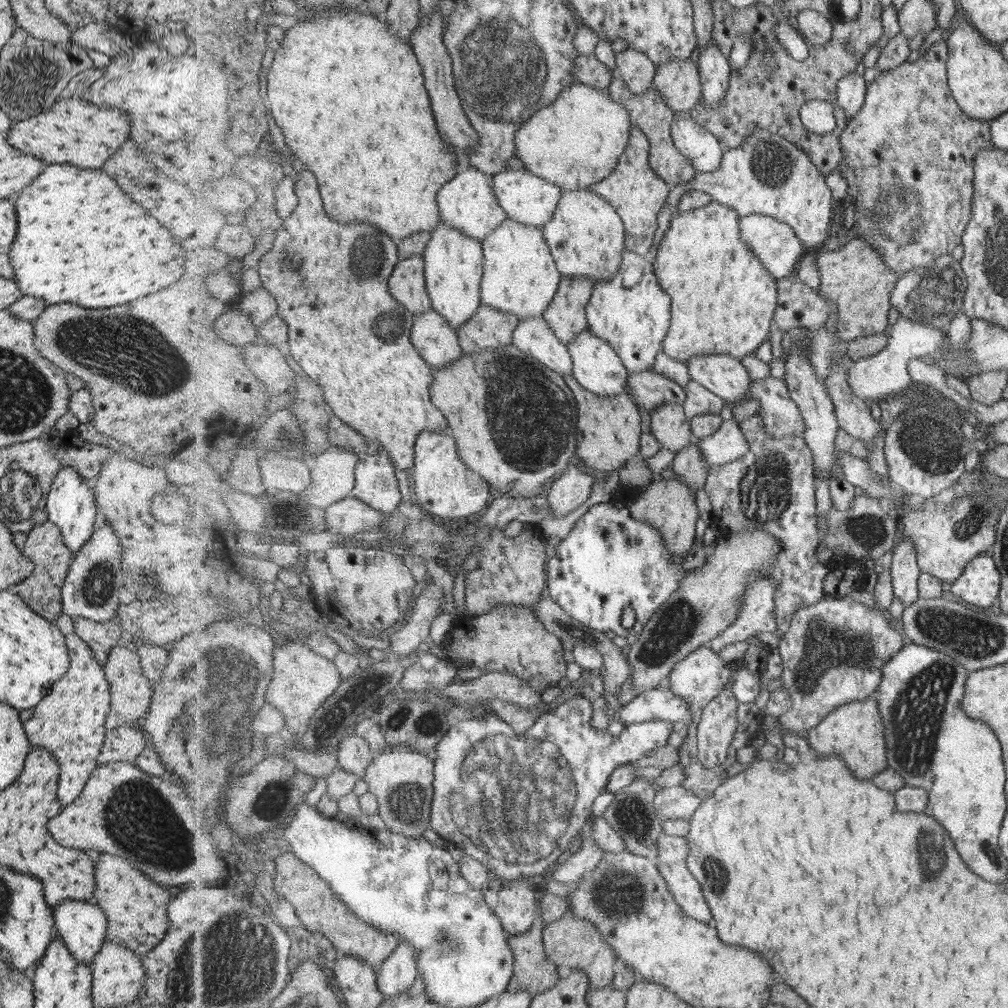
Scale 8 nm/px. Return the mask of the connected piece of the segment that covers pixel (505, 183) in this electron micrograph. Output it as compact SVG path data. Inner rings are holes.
M525 168L507 169L493 176L492 180L493 190L496 191L499 202L508 215L508 220L515 220L515 222L521 222L527 226L544 228L548 225L555 216L561 197L564 196L563 188L547 182Z

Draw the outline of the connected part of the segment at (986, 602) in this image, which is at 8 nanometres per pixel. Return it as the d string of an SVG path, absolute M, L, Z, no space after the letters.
M992 553L974 558L955 582L951 592L971 607L997 607L1002 587L1002 574Z

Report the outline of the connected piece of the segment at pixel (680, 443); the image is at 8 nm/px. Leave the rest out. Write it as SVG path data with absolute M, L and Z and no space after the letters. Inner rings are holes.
M670 402L651 412L651 432L665 448L677 454L695 442L691 422L687 422L684 405Z

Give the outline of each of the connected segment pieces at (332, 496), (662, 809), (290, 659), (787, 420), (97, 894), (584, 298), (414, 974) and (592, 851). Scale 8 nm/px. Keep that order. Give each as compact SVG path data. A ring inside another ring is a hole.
M344 447L329 448L311 466L311 485L299 496L314 507L327 509L350 496L356 485L360 456Z
M683 785L659 789L654 807L662 818L681 818L691 820L694 812L699 808L702 799L687 790Z
M305 641L303 644L289 642L285 646L279 646L275 650L275 670L277 674L273 676L273 682L269 686L267 700L269 704L273 702L275 708L283 713L285 724L294 735L305 734L305 731L309 730L310 719L336 694L343 681L341 672L333 660L313 652Z
M767 377L752 381L749 396L761 401L760 415L771 438L789 438L806 432L806 422L785 379Z
M109 853L99 854L94 862L94 879L91 901L97 902L105 916L105 940L123 945L138 956L149 952L168 929L165 904L169 902L169 892L155 882L149 882L135 866L129 866L129 862Z
M562 277L557 296L544 317L564 343L569 344L589 328L586 310L594 289L595 282L591 277Z
M401 941L392 956L379 966L378 985L388 1000L409 992L420 975L418 950L409 941Z
M591 837L581 841L581 846L572 855L565 855L552 868L552 877L555 881L568 884L571 881L581 880L587 872L593 871L604 852L599 848L595 839Z

